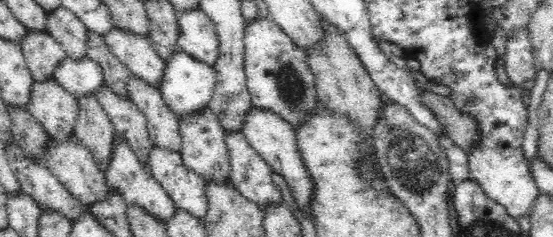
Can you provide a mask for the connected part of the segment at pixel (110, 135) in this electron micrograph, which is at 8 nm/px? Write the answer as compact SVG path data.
M95 95L81 97L78 99L78 105L74 135L91 152L95 163L104 172L111 161L115 128Z

